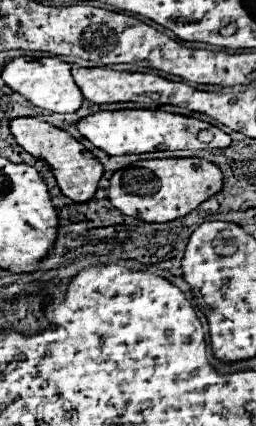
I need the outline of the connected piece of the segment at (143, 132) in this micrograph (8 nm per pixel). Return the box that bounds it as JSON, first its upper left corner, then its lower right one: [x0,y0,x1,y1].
[75,110,231,154]

